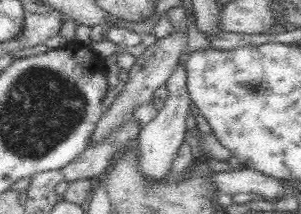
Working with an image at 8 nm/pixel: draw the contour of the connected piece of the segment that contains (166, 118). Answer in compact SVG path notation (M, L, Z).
M178 64L178 67L168 78L166 85L169 94L163 108L158 110L153 120L139 131L136 141L134 141L136 148L138 148L136 153L138 166L144 174L144 178L152 180L152 182L154 180L161 182L164 178L170 178L171 164L180 145L184 142L184 137L186 137L186 117L190 113L190 103L192 103L188 88L186 88L186 68L184 68L184 64Z

